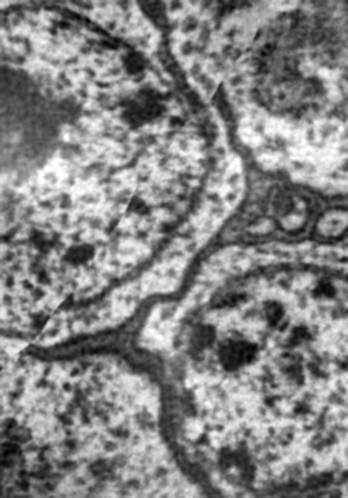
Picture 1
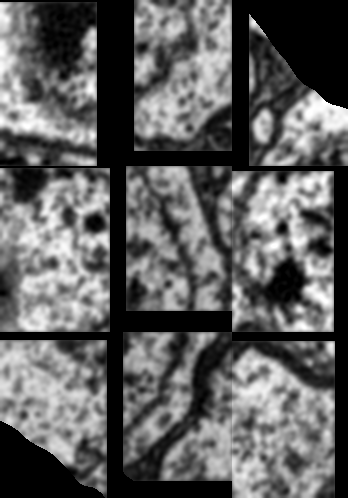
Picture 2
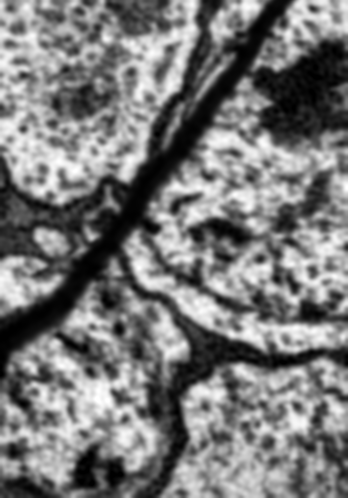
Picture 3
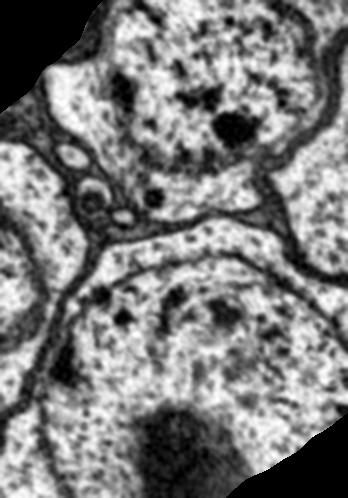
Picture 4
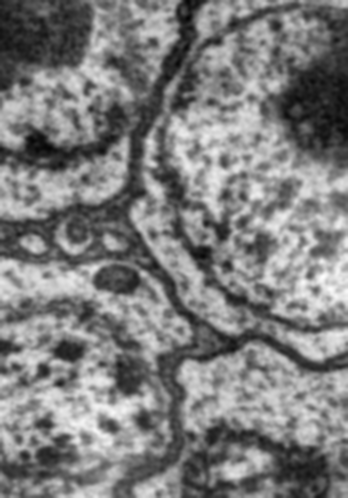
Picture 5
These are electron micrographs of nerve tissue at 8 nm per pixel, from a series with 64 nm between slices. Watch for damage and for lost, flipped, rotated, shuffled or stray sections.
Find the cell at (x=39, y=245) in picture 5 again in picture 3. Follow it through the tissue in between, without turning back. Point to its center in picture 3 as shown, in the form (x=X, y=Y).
(x=52, y=242)

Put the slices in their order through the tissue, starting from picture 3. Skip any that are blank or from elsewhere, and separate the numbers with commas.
3, 1, 2, 4, 5

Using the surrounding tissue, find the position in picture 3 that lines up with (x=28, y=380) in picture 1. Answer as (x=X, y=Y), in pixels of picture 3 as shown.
(x=311, y=384)

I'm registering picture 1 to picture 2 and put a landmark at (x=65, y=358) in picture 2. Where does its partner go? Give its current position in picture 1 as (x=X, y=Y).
(x=27, y=236)

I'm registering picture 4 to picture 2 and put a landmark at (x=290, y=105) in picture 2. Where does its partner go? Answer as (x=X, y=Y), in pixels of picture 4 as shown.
(x=51, y=122)

